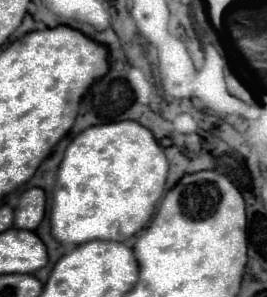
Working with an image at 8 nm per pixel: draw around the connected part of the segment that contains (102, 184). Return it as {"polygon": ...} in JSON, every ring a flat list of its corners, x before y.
{"polygon":[[120,120,100,126,90,126,80,132,64,152,58,166,52,206,50,206,50,232,60,244,84,244,88,240,114,240,128,242,140,232,154,214,166,184,168,160,154,140,152,132,134,120]]}

